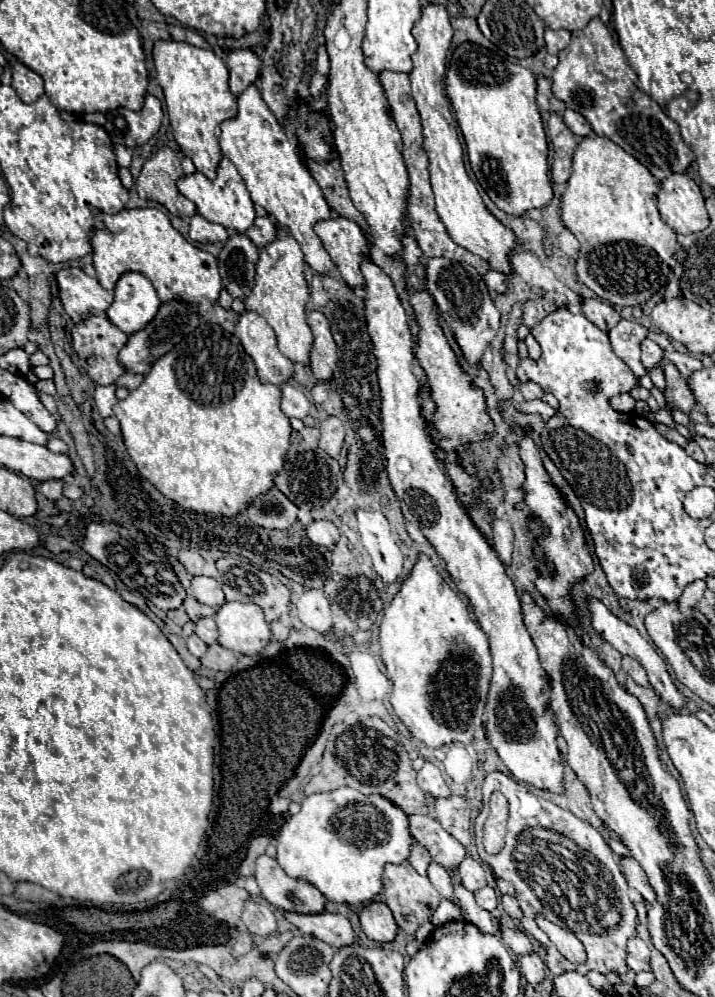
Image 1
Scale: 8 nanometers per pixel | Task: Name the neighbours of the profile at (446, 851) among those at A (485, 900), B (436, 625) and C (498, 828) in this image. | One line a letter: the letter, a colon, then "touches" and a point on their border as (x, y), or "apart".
A: apart
B: apart
C: apart

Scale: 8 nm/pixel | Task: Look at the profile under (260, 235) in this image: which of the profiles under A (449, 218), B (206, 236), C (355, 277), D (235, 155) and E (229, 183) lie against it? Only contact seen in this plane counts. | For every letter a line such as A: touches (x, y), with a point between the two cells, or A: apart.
A: apart
B: apart
C: apart
D: touches (273, 221)
E: touches (251, 225)

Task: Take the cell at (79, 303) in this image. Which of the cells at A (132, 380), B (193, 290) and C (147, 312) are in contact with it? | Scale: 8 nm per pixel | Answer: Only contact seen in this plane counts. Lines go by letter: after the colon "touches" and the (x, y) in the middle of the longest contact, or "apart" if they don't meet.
A: apart
B: touches (101, 285)
C: touches (111, 303)

